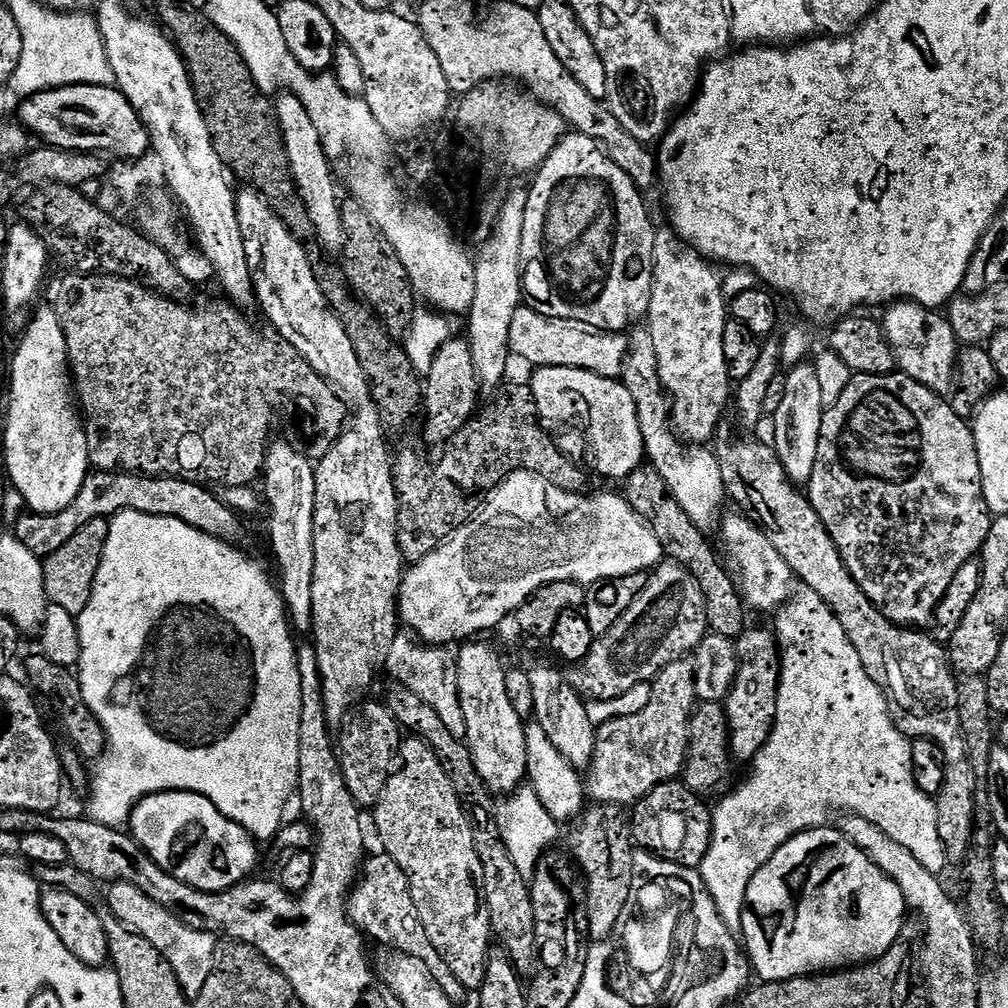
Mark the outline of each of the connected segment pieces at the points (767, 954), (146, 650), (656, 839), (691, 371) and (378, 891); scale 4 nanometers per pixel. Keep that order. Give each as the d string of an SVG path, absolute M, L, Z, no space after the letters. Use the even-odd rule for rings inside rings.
M832 826L823 828L811 828L808 832L799 832L794 838L790 838L771 858L754 874L750 886L746 890L744 909L740 915L739 931L742 934L742 944L746 949L747 957L751 961L751 967L755 975L760 975L761 981L793 980L796 976L811 976L813 974L827 974L833 970L844 970L849 966L859 965L861 962L871 962L881 956L894 942L901 939L904 928L904 912L906 905L902 890L890 879L885 872L878 870L874 862L858 846L854 846L851 840L843 832Z
M118 512L110 520L110 538L106 542L106 550L102 554L102 566L98 566L98 578L94 578L94 590L90 594L90 606L86 606L86 610L82 610L82 614L78 617L78 627L80 629L80 662L78 665L78 679L80 689L84 695L86 706L90 706L90 710L98 718L98 722L104 727L104 738L106 747L100 759L95 761L94 767L90 772L90 793L92 792L92 801L89 802L88 808L91 819L97 820L99 824L105 824L111 828L120 828L127 825L132 818L132 811L136 809L144 797L154 794L155 792L197 792L206 798L210 798L210 802L214 802L214 806L218 806L218 810L222 814L226 814L226 818L230 818L234 823L243 826L245 832L257 842L263 840L277 839L278 833L282 827L282 821L285 819L284 807L288 804L288 799L293 799L296 792L296 779L298 778L298 722L300 721L300 711L302 710L302 682L298 674L298 662L296 654L298 644L292 641L294 637L294 629L288 619L288 609L284 606L284 597L280 594L280 589L270 577L264 573L264 568L256 560L251 560L248 556L243 556L239 552L239 547L233 546L231 543L219 540L217 536L207 536L205 532L200 532L196 528L191 528L186 522L182 522L178 518L170 518L169 516L147 516L141 512Z
M682 782L659 784L650 794L636 801L630 812L630 836L643 851L656 857L663 857L666 861L680 864L682 867L699 869L706 858L712 841L712 813L711 807L704 805L705 801L694 795Z
M671 231L656 233L654 246L656 265L652 297L646 317L646 327L654 338L654 350L658 354L658 374L662 386L670 397L672 406L672 426L681 440L692 446L704 446L716 432L724 407L730 404L730 381L726 370L726 357L722 354L722 334L730 319L730 308L720 289L717 269L699 253L686 247Z
M387 854L379 855L369 855L365 859L355 889L348 898L348 917L352 919L353 924L363 925L371 939L373 936L378 943L389 944L387 946L389 949L414 958L432 975L432 980L450 1002L458 1006L463 1005L463 1000L470 996L469 989L464 988L462 982L458 982L458 978L454 978L450 966L442 962L442 954L434 950L434 942L430 942L426 926L422 926L418 918L418 906L414 906L414 898L410 894L410 882L406 882L402 866L398 866L398 862L394 862L394 858L390 858ZM364 900L368 900L365 908Z

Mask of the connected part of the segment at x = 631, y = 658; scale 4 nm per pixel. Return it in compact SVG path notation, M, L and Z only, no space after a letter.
M665 559L657 564L649 575L642 594L638 594L638 598L630 602L630 610L626 610L626 614L622 614L622 618L618 618L618 622L614 622L614 626L606 630L606 634L595 637L584 660L573 663L568 668L568 685L589 701L613 700L626 694L626 690L634 690L634 686L655 680L660 671L670 666L670 662L683 660L689 654L695 653L696 647L703 642L709 632L702 584L690 570L673 560Z

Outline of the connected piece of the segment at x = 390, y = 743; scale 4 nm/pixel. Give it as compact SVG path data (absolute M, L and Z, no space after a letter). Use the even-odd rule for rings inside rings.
M364 702L349 715L343 725L344 733L338 736L340 765L346 778L346 786L357 805L375 806L388 777L394 771L394 757L399 753L402 743L402 725L392 716L391 710L383 703Z

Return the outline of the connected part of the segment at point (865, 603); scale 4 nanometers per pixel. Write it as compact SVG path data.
M755 438L749 440L736 440L733 444L724 444L715 449L716 457L722 466L722 482L724 491L736 504L740 504L739 511L747 516L753 524L757 524L770 538L770 543L782 558L786 558L786 566L790 566L793 577L800 580L805 589L811 590L822 598L822 602L842 622L842 630L846 630L846 638L850 638L850 646L858 650L858 658L862 658L862 666L866 674L883 690L888 697L888 713L892 721L896 723L903 736L912 740L932 740L942 750L944 765L946 766L946 778L942 782L942 790L934 797L936 813L938 814L938 838L942 838L942 846L946 850L949 861L960 862L969 855L974 844L976 831L976 790L978 781L974 774L974 766L968 757L966 750L966 738L962 734L962 726L958 722L956 703L958 702L958 683L954 675L954 669L947 655L940 654L936 660L936 692L932 688L923 688L920 683L932 672L932 660L928 657L927 631L902 628L899 624L892 624L882 613L866 598L862 586L854 582L850 570L842 562L842 554L838 554L838 546L834 546L834 538L826 530L822 518L814 510L814 506L808 501L807 495L797 485L788 479L782 462L776 456L775 447L763 445Z

